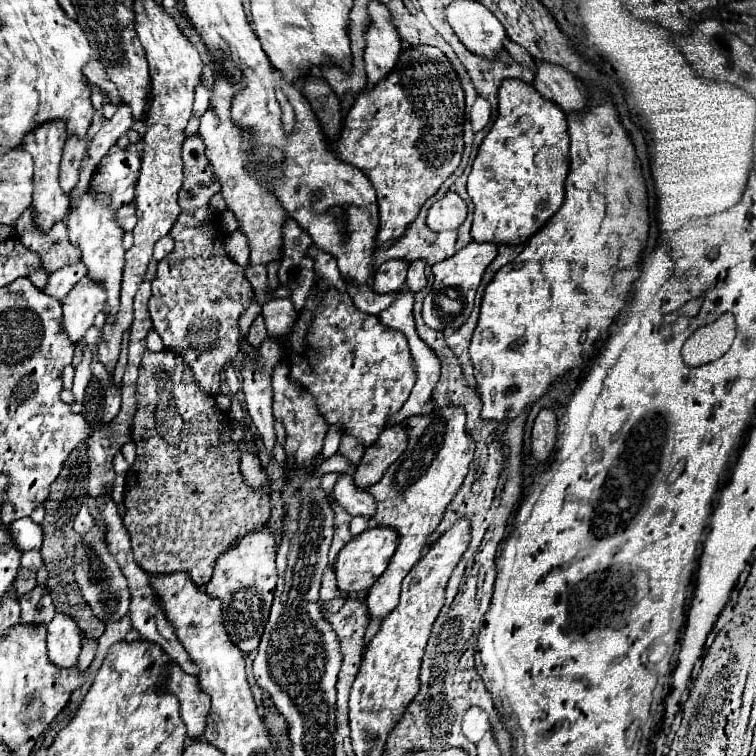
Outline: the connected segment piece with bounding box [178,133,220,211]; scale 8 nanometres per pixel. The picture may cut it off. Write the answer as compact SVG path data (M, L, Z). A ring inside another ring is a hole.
M200 133L190 135L182 147L184 159L184 185L180 191L180 207L182 211L194 211L210 201L212 195L220 193L220 183L212 179L212 171L208 171L208 157L204 155L204 141Z

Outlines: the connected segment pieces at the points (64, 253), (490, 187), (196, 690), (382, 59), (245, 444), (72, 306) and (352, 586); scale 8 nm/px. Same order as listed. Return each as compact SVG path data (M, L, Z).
M28 207L24 211L24 215L20 215L20 219L16 221L14 229L16 229L16 237L28 249L40 253L42 265L48 273L58 271L60 267L76 263L80 259L80 253L76 251L76 247L72 247L72 243L68 239L64 221L56 223L56 227L52 227L50 233L36 231L36 223L32 219L32 207Z
M506 79L498 93L498 117L468 175L468 195L476 205L472 239L476 243L520 245L542 229L564 201L568 149L566 113L546 101L532 85Z
M176 663L168 669L168 691L180 701L180 715L186 725L190 739L202 739L206 729L206 715L210 711L210 699L200 687L196 687L196 677L186 675Z
M372 1L368 9L372 15L372 23L366 31L364 63L368 73L368 87L374 87L380 79L388 77L388 71L392 71L392 67L396 67L402 45L398 31L392 25L390 11L376 1Z
M146 351L144 357L142 357L142 363L140 363L140 377L138 377L138 413L134 415L134 423L132 423L132 441L136 443L136 461L134 465L130 467L130 473L126 473L126 495L124 495L124 507L126 507L126 515L124 515L124 527L128 529L130 533L130 539L132 539L132 551L134 551L134 559L136 563L146 571L146 573L152 573L152 575L164 575L164 573L176 573L176 571L186 571L190 573L192 577L192 583L196 583L198 587L206 585L208 579L212 577L212 571L214 571L214 563L218 559L218 555L222 555L236 539L240 539L240 535L246 535L248 531L258 531L260 527L268 527L270 523L270 495L264 495L264 491L252 491L252 487L248 487L248 483L244 483L244 477L240 475L240 455L242 451L252 451L252 453L258 453L258 447L256 447L256 437L254 433L248 429L242 437L242 445L236 447L236 443L232 441L230 437L230 431L226 429L226 425L230 423L230 415L228 411L222 411L216 403L216 397L214 395L206 395L204 391L200 391L194 375L192 375L192 369L184 363L182 355L176 355L172 351L160 351L160 353L154 353L154 351Z
M84 277L76 287L64 297L64 331L70 341L80 341L84 333L92 327L94 317L104 309L106 295L100 283Z
M386 527L366 529L364 533L354 537L350 543L346 543L342 547L342 551L338 553L336 565L334 565L338 591L356 593L356 591L362 591L362 589L370 589L380 579L380 575L386 571L396 547L398 547L398 535L392 529L386 529Z

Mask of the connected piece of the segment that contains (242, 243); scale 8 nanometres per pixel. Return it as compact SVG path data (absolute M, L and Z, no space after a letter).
M236 231L236 233L228 235L228 239L226 239L226 251L242 267L250 265L250 259L248 259L248 239L246 239L246 235L242 231Z

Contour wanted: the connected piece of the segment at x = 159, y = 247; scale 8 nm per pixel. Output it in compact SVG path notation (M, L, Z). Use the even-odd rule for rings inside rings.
M170 235L162 237L158 243L156 243L156 249L154 249L154 259L160 261L160 259L166 259L170 253L174 251L174 241Z

